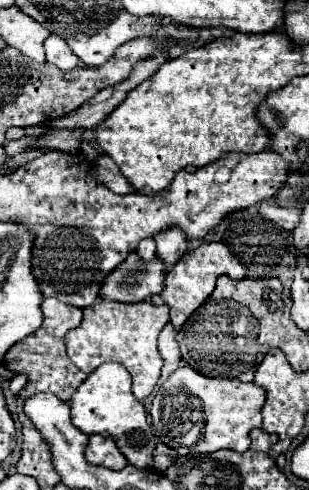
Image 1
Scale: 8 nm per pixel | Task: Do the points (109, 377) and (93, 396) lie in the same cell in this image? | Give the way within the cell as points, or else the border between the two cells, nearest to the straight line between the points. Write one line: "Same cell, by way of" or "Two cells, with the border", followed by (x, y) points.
Same cell, by way of (97, 385)

